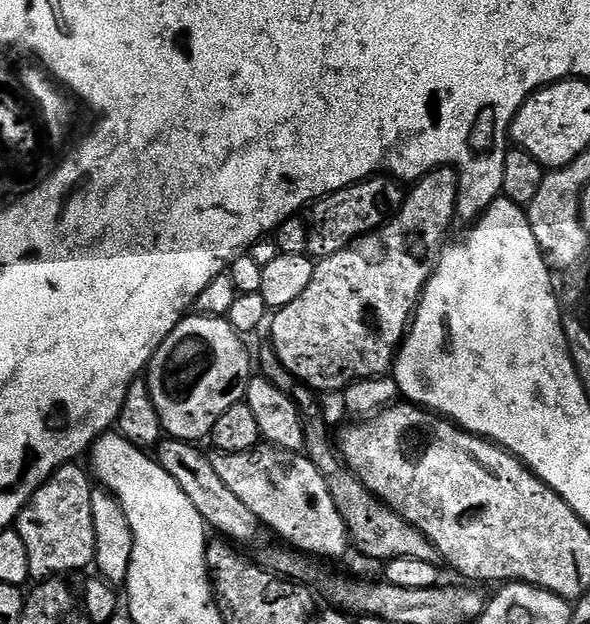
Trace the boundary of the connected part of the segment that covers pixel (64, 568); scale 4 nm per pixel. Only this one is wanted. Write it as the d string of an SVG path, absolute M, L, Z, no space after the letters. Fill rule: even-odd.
M78 464L62 466L19 512L16 529L20 540L28 547L31 579L70 576L66 574L94 566L96 528L92 528L92 492L95 487L91 475L87 471L86 474Z

